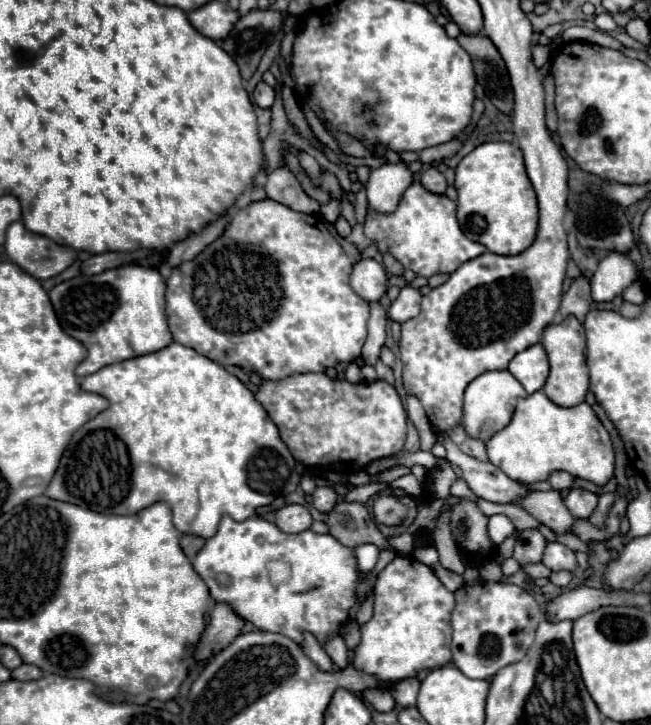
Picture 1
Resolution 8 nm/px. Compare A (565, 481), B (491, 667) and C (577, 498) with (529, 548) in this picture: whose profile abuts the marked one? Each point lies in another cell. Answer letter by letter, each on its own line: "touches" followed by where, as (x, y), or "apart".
A: apart
B: apart
C: apart

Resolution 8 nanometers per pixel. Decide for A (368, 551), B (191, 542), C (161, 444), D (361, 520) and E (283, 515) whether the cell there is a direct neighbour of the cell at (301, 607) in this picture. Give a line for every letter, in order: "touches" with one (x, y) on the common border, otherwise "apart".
A: touches (357, 562)
B: touches (199, 550)
C: touches (232, 518)
D: touches (338, 540)
E: touches (289, 532)

